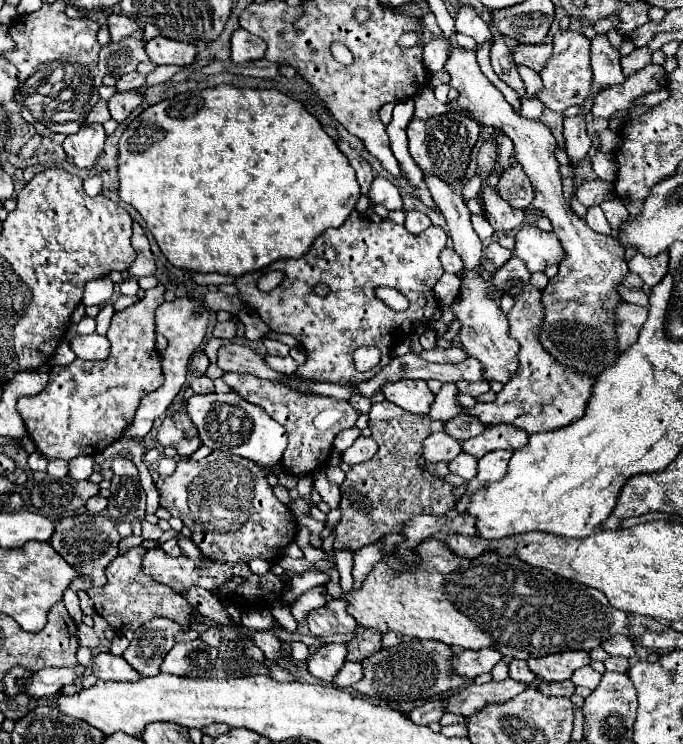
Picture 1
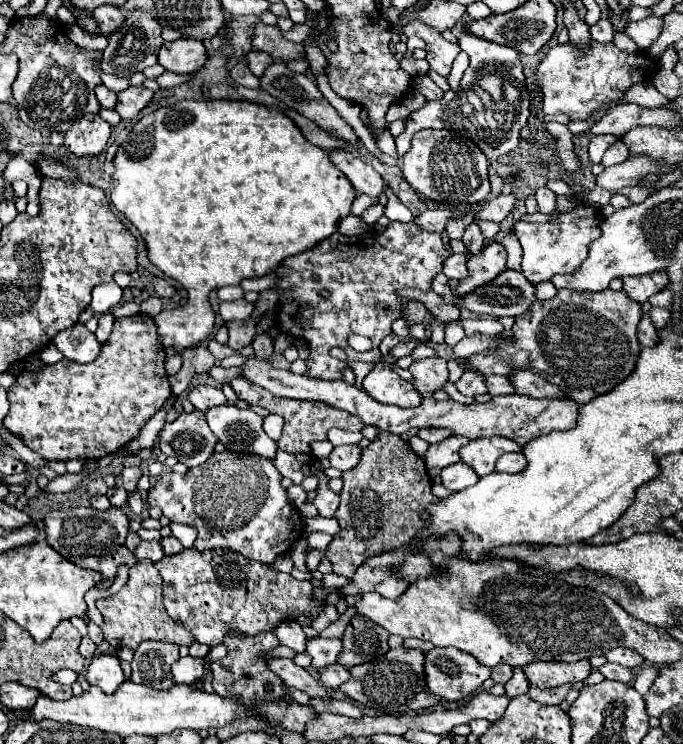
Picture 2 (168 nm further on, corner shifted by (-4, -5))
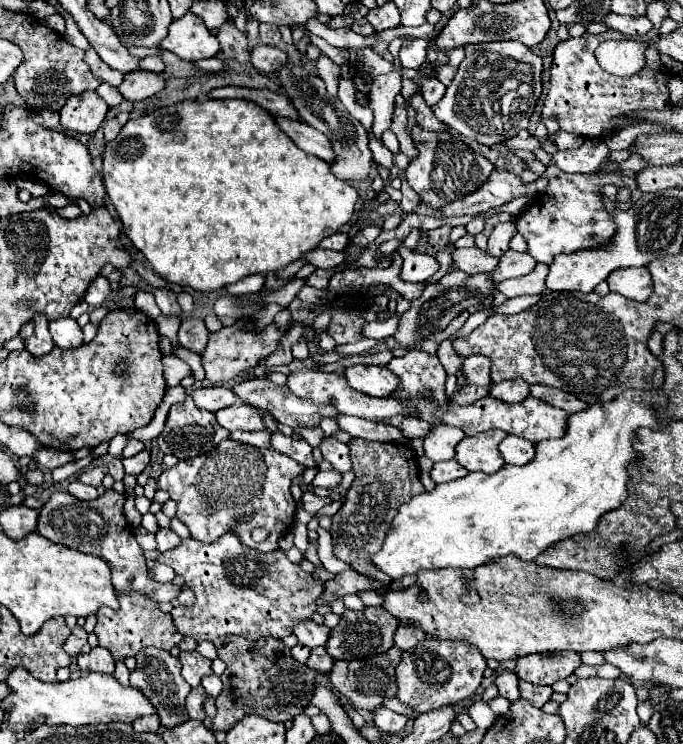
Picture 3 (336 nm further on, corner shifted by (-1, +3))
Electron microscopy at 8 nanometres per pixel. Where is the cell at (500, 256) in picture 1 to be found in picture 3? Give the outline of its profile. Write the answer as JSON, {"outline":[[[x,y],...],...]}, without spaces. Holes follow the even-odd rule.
{"outline":[[[500,223],[492,229],[492,235],[488,239],[488,253],[492,253],[494,257],[502,257],[508,251],[508,243],[510,239],[516,235],[516,223]]]}

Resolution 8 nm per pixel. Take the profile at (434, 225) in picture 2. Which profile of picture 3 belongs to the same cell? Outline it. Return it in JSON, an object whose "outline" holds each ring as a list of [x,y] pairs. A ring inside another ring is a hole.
{"outline":[[[494,169],[492,177],[468,197],[454,201],[452,205],[442,207],[444,217],[460,217],[460,215],[476,215],[494,207],[502,207],[516,197],[536,197],[546,187],[546,179],[540,177],[534,183],[522,183],[522,179],[506,169]]]}

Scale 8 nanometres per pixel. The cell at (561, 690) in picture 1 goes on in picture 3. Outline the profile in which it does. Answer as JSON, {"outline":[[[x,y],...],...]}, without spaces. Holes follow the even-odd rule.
{"outline":[[[518,681],[518,689],[520,689],[520,697],[526,699],[528,703],[536,705],[536,707],[542,707],[550,699],[550,695],[552,695],[552,689],[550,687],[532,685],[528,681]]]}

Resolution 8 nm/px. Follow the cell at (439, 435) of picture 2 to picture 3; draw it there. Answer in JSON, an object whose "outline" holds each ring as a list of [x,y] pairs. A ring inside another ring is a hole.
{"outline":[[[404,417],[402,423],[398,425],[398,429],[402,431],[402,435],[406,439],[414,439],[414,437],[424,437],[430,431],[430,425],[424,423],[424,421],[412,419],[412,417]]]}

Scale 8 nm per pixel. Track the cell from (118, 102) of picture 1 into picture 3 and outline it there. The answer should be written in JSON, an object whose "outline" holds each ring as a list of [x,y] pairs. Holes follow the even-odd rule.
{"outline":[[[134,71],[124,75],[124,81],[118,89],[128,101],[144,101],[160,93],[164,87],[166,87],[166,81],[162,75],[150,73],[150,71]]]}

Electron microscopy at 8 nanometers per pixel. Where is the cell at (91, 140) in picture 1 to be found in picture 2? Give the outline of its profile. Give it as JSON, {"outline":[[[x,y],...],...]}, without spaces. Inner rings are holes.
{"outline":[[[87,115],[75,121],[65,135],[65,147],[77,157],[97,157],[111,135],[111,127],[99,115]]]}

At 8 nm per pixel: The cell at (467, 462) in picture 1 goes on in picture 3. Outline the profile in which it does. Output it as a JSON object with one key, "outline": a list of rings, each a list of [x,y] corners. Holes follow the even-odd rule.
{"outline":[[[454,459],[444,461],[444,463],[434,463],[434,467],[430,471],[430,477],[434,483],[448,483],[448,481],[454,481],[454,479],[460,479],[466,475],[468,475],[468,471]]]}

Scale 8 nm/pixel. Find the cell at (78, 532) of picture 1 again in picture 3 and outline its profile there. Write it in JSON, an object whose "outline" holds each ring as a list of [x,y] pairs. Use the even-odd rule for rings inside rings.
{"outline":[[[114,489],[106,491],[102,497],[94,501],[80,501],[70,493],[54,493],[48,499],[48,503],[40,509],[38,533],[50,539],[52,543],[60,543],[82,553],[102,557],[112,567],[112,585],[116,593],[138,591],[156,603],[176,599],[182,591],[180,585],[154,583],[152,579],[148,579],[144,551],[134,537],[134,527],[124,517],[124,501],[126,495],[120,495]]]}

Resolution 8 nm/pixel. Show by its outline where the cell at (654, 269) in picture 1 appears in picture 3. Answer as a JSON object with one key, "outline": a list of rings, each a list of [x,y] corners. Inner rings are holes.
{"outline":[[[624,267],[616,269],[606,279],[610,291],[620,293],[634,301],[646,301],[652,293],[652,277],[646,267]]]}

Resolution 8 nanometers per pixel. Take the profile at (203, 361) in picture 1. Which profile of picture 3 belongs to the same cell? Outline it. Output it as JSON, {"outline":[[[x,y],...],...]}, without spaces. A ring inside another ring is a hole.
{"outline":[[[196,317],[184,319],[182,325],[180,325],[180,329],[178,329],[180,345],[184,349],[196,351],[196,353],[202,353],[204,351],[204,345],[208,341],[208,335],[210,335],[210,331],[206,329],[204,321],[202,319],[196,319]]]}

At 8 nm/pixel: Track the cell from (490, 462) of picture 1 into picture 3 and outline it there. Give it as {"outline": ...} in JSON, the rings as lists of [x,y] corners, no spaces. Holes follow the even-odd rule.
{"outline":[[[506,435],[506,439],[500,443],[500,453],[510,465],[526,465],[536,455],[536,445],[528,439]]]}

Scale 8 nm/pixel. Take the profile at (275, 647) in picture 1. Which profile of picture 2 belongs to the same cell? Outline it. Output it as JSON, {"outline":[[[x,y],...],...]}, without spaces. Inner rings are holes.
{"outline":[[[275,657],[275,659],[269,661],[269,669],[277,677],[281,677],[285,685],[297,687],[297,689],[305,691],[309,697],[329,697],[327,689],[323,685],[319,685],[319,681],[307,669],[295,665],[291,659]]]}

